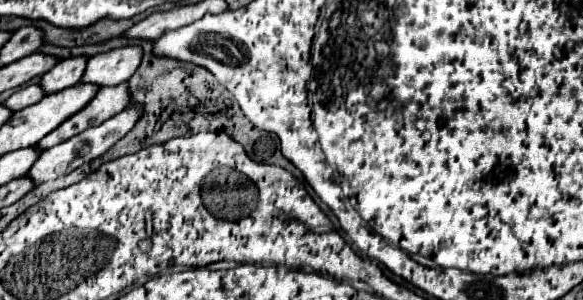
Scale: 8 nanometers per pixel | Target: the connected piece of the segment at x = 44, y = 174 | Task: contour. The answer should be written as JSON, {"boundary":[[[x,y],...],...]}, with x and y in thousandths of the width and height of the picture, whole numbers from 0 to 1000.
{"boundary":[[[235,343],[221,350],[214,370],[194,383],[194,390],[184,397],[180,410],[173,410],[173,417],[166,417],[166,423],[153,423],[153,430],[146,430],[142,443],[136,443],[136,450],[129,450],[129,457],[122,457],[122,463],[115,463],[115,470],[108,470],[108,477],[101,477],[101,483],[94,483],[94,490],[74,503],[70,523],[63,530],[63,543],[53,557],[53,570],[50,570],[46,583],[60,603],[60,617],[70,617],[70,610],[77,610],[77,603],[98,597],[101,583],[122,577],[125,563],[132,563],[132,557],[153,543],[153,537],[173,523],[177,510],[184,510],[208,457],[214,457],[214,450],[235,417],[235,403],[242,397],[242,383],[245,383],[245,350],[235,350]]]}

